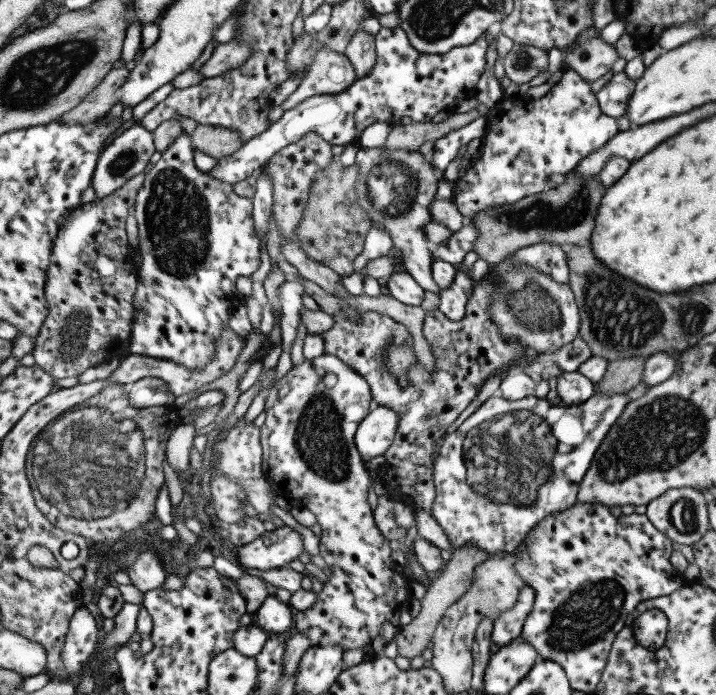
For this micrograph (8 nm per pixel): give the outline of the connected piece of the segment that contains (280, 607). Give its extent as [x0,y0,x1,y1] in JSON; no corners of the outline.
[254,592,294,636]

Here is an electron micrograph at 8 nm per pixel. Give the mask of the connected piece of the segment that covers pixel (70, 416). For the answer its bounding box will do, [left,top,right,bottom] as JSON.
[27,384,182,545]

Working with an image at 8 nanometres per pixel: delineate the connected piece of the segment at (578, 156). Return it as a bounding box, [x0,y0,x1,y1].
[455,68,618,220]

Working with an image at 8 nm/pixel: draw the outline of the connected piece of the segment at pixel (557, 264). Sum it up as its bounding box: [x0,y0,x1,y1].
[502,242,569,283]

